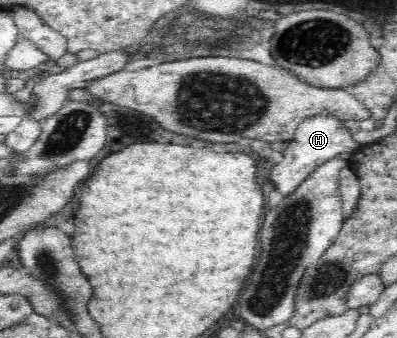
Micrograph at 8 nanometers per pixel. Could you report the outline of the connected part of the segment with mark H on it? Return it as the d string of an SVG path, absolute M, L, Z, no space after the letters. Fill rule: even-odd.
M335 116L309 117L303 124L297 127L294 139L289 142L289 146L282 151L283 160L274 163L270 179L283 198L291 195L297 187L301 186L318 165L323 165L326 161L337 157L341 153L353 152L360 145L352 139L352 134L346 129L345 120L339 120Z

